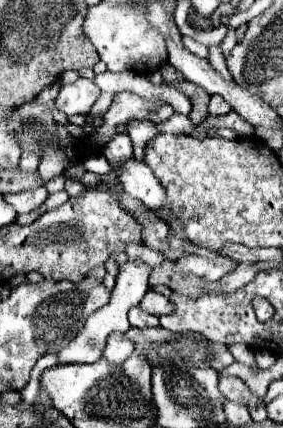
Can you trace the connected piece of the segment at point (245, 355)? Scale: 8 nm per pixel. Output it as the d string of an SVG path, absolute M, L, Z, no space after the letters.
M235 343L235 345L229 347L229 351L231 351L231 355L235 357L235 361L245 363L247 367L251 367L251 369L257 371L257 367L255 367L255 357L253 357L253 349L249 349L249 345Z

